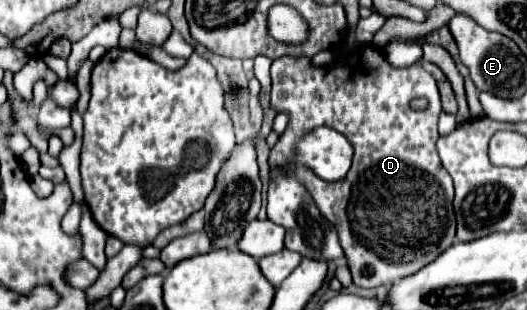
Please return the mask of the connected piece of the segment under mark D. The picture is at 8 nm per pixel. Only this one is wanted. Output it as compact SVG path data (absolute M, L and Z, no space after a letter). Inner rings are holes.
M379 52L379 60L377 62L371 62L367 68L361 68L361 70L351 70L349 72L349 66L347 62L335 62L335 64L325 64L325 66L315 66L311 62L311 58L307 56L283 56L283 58L277 58L273 60L273 66L271 66L271 108L281 114L285 112L289 116L289 124L285 128L285 132L279 136L279 142L273 146L271 154L269 154L269 172L283 172L287 176L293 176L297 182L301 182L307 192L313 196L317 208L321 210L321 214L337 228L339 232L339 242L345 250L345 258L347 258L347 266L353 274L353 282L361 282L361 286L381 286L381 284L393 284L397 282L397 278L403 278L403 276L409 276L413 272L417 272L419 268L423 268L425 264L433 262L441 252L445 252L451 244L453 244L453 238L455 238L455 218L453 218L453 180L451 176L447 174L447 170L441 166L441 160L437 156L437 150L435 150L435 140L437 140L437 118L439 118L439 112L441 112L441 100L439 100L439 90L437 90L437 82L429 76L429 72L423 70L421 62L415 62L411 66L405 66L405 68L395 68L387 62L387 58ZM413 98L425 98L429 102L429 106L425 110L415 110L411 108L411 100ZM319 126L331 126L333 130L341 132L353 146L353 164L351 164L351 170L347 172L347 176L343 180L337 180L337 182L325 182L321 180L319 176L315 176L311 172L311 168L307 166L297 166L295 162L295 156L297 156L297 144L313 130L313 128L319 128ZM353 188L355 188L355 210L353 210L353 230L351 230L351 220L349 220L349 204L353 200Z

